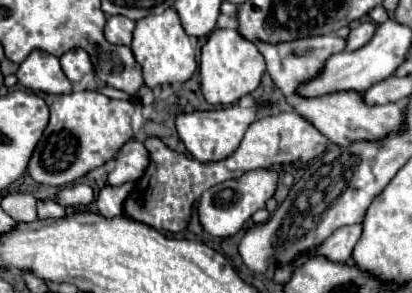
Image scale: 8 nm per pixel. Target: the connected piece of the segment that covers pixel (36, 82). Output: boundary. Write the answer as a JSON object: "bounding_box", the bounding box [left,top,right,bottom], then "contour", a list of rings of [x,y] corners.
{"bounding_box":[16,50,72,94],"contour":[[[32,50],[30,56],[20,64],[16,76],[22,86],[34,92],[68,94],[72,90],[72,82],[64,76],[58,58],[42,50]]]}

